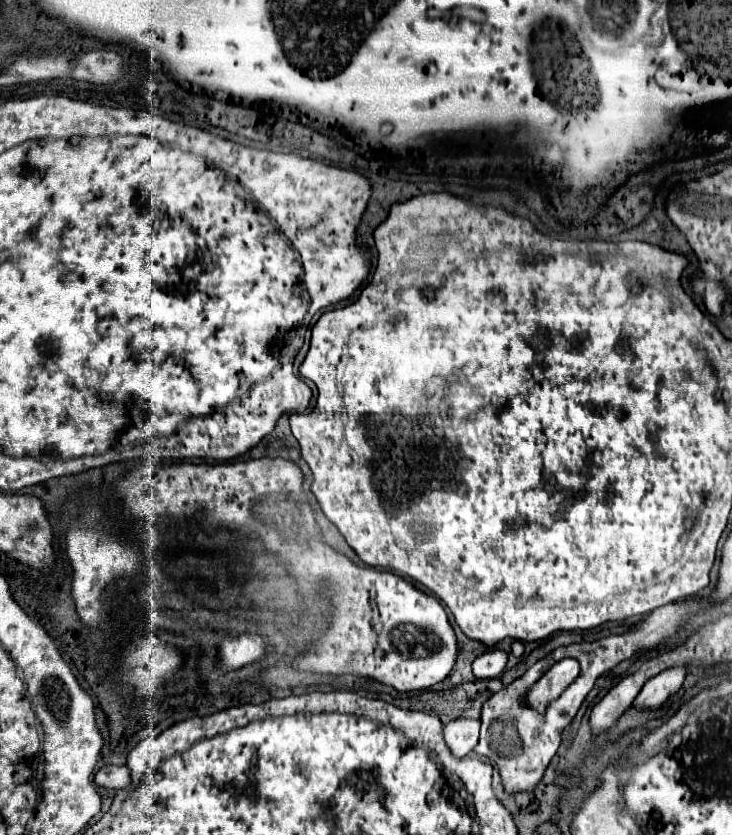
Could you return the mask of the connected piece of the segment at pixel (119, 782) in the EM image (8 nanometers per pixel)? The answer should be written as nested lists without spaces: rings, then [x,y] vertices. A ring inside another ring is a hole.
[[[102,766],[96,774],[94,774],[94,782],[98,786],[104,788],[114,788],[120,790],[124,786],[128,786],[130,782],[130,772],[126,766]]]

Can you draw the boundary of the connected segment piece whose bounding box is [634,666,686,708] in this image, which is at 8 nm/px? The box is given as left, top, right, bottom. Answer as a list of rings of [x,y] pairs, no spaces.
[[[672,666],[672,668],[662,670],[660,674],[656,674],[644,684],[642,692],[634,700],[634,706],[638,708],[662,706],[668,700],[668,696],[678,692],[678,688],[684,682],[684,676],[686,676],[686,666]]]

